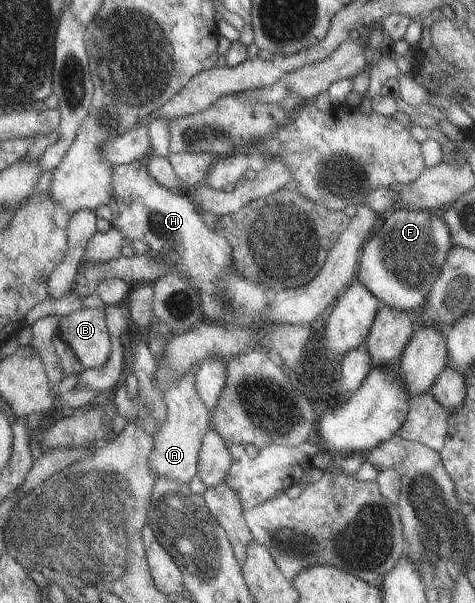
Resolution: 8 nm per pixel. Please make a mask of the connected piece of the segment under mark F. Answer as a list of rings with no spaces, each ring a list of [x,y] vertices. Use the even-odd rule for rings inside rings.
[[[399,208],[381,224],[379,232],[363,244],[355,281],[367,288],[381,306],[393,310],[419,312],[425,306],[427,290],[435,282],[441,266],[453,248],[451,230],[438,212]]]

